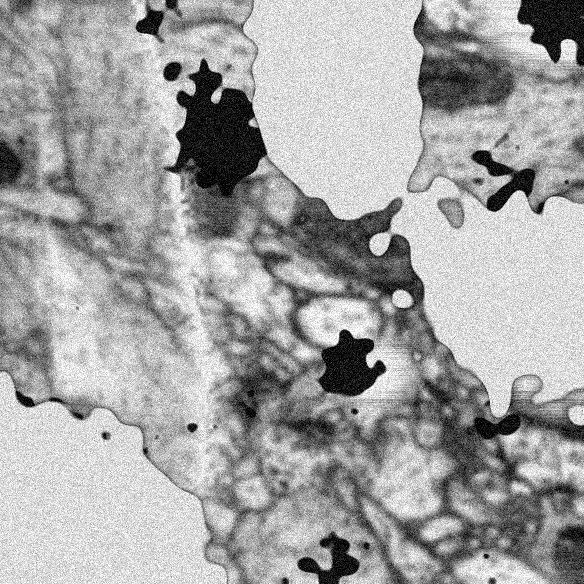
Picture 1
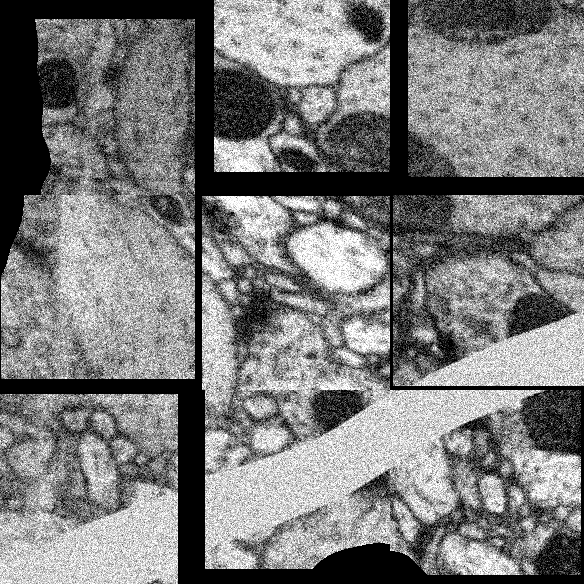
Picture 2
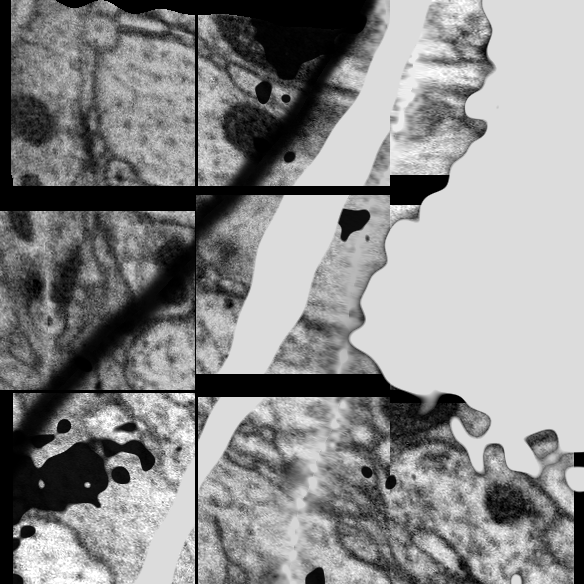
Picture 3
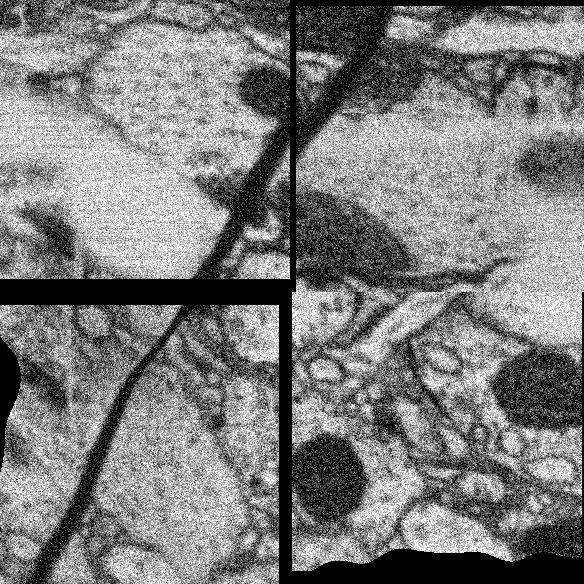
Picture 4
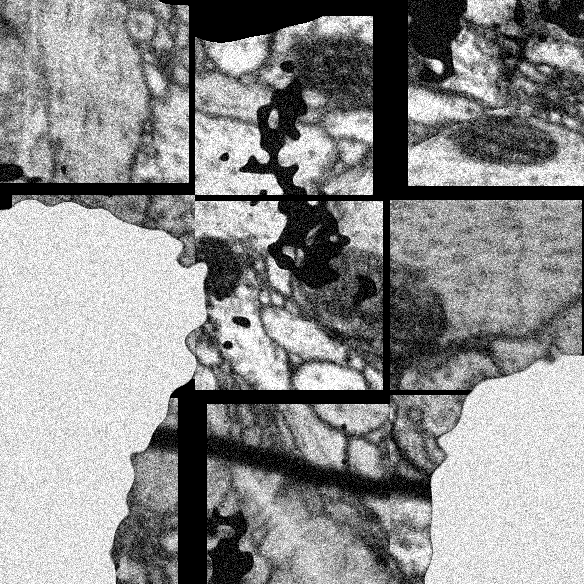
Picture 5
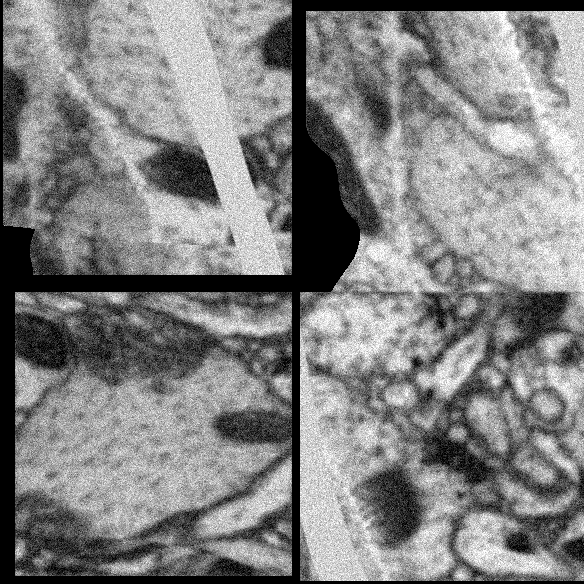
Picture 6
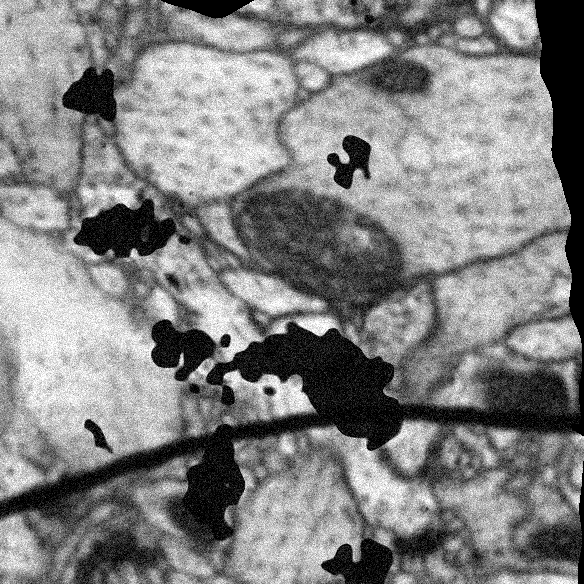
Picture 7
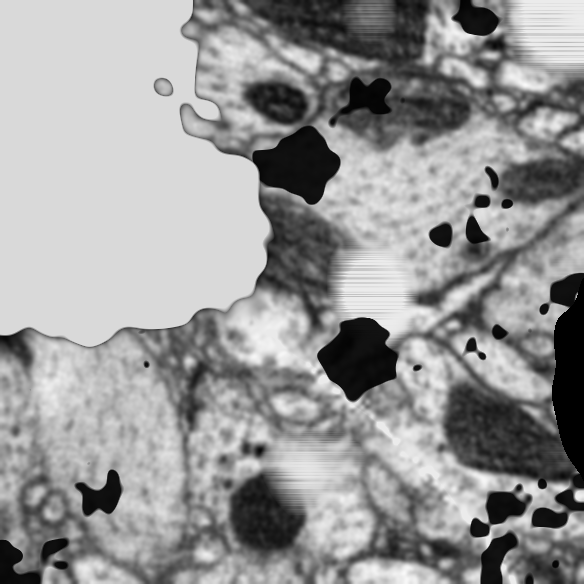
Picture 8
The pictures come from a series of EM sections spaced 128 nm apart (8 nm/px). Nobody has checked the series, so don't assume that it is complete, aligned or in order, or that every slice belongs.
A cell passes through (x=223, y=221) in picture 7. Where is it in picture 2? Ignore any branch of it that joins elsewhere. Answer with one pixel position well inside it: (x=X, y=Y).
(x=319, y=102)

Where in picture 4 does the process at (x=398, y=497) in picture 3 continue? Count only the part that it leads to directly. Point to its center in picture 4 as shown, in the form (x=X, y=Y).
(x=548, y=394)

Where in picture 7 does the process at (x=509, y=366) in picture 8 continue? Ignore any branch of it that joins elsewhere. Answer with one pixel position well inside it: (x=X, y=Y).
(x=557, y=339)

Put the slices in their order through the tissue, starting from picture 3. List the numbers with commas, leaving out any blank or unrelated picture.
3, 6, 4, 8, 2, 1, 5, 7

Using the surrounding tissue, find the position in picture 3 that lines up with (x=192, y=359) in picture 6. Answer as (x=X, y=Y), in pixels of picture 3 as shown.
(x=443, y=128)

